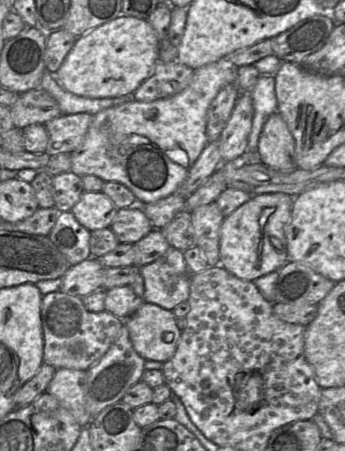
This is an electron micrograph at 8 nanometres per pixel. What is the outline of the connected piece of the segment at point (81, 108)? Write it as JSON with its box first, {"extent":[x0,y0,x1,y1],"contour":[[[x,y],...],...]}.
{"extent":[40,70,132,115],"contour":[[[46,70],[40,88],[48,92],[57,101],[62,115],[77,113],[95,115],[106,108],[120,105],[132,99],[132,96],[112,98],[88,98],[78,96],[63,89],[55,80],[54,74],[55,73]]]}

